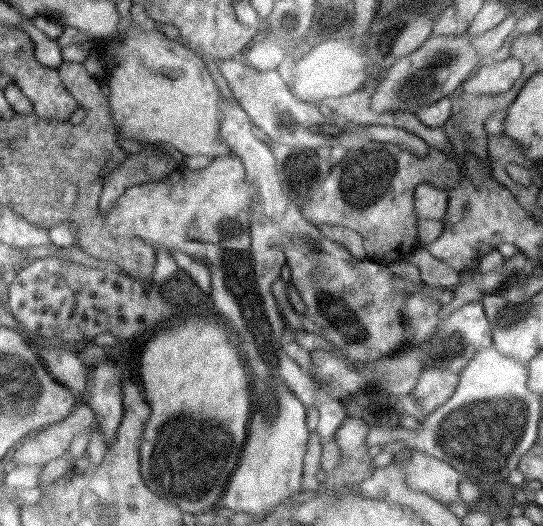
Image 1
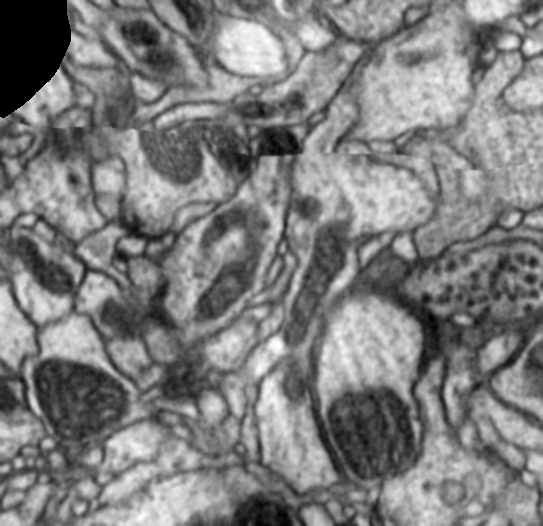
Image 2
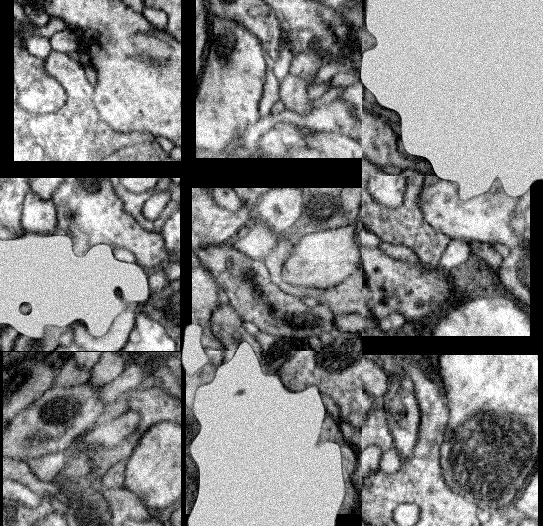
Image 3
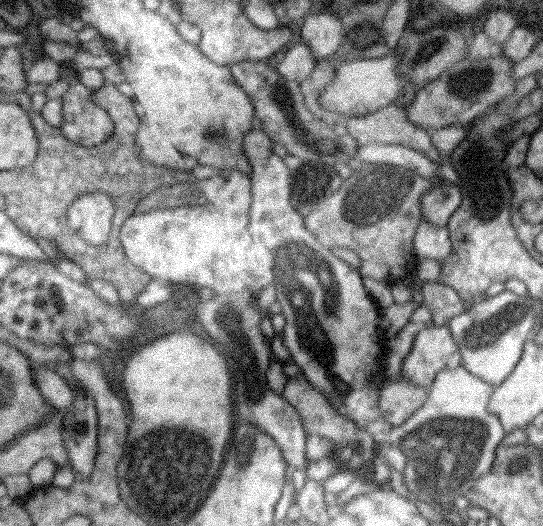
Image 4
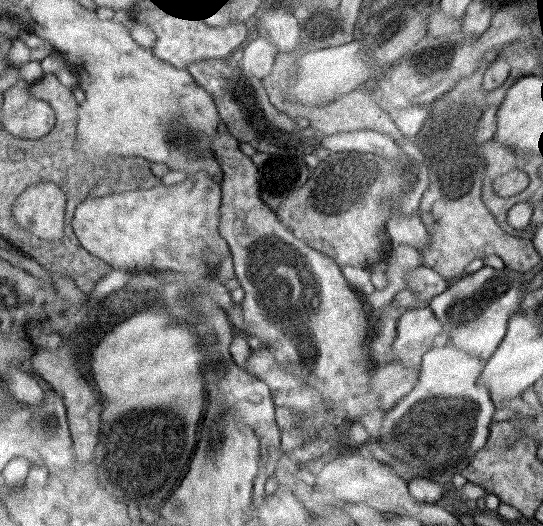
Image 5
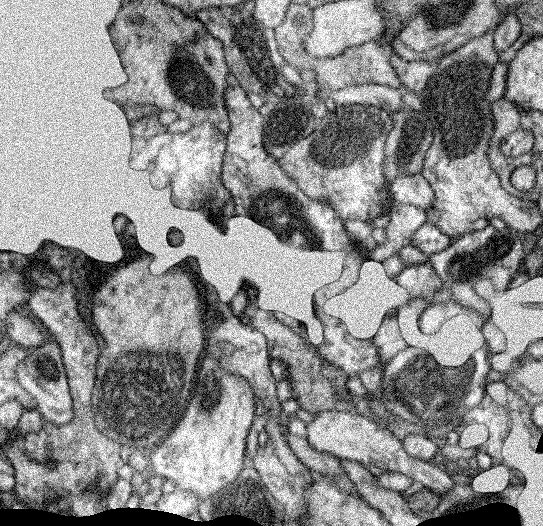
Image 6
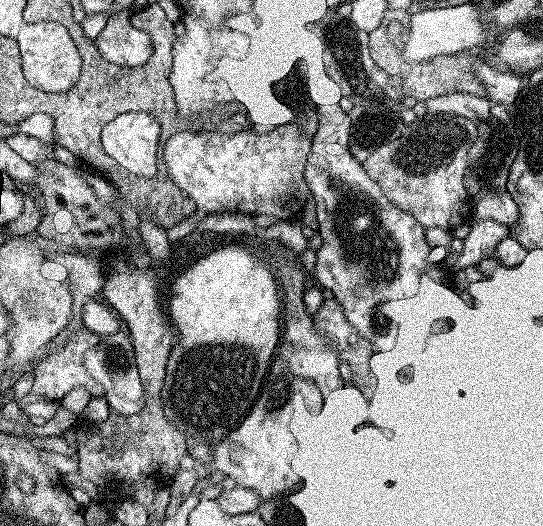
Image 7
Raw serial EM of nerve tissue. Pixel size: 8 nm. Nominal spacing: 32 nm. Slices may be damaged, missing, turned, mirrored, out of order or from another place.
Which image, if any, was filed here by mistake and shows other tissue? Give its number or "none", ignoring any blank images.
none

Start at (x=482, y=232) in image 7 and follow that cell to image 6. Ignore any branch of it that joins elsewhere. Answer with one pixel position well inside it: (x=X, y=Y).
(x=405, y=220)

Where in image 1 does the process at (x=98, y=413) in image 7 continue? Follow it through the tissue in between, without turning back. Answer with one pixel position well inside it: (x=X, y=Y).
(x=96, y=450)

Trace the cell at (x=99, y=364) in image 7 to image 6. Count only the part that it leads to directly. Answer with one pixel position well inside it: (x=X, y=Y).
(x=42, y=373)

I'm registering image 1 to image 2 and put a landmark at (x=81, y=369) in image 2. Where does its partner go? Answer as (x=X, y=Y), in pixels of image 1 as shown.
(x=483, y=402)

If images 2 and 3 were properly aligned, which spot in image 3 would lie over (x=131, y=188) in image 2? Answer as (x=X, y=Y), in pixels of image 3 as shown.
(x=17, y=220)

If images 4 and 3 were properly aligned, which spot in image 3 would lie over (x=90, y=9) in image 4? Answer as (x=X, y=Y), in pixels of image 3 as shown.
(x=53, y=2)

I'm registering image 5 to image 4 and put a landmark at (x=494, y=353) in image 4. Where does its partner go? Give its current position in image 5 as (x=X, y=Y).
(x=478, y=330)

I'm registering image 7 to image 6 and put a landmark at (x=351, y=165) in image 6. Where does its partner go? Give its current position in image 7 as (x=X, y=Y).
(x=435, y=174)

